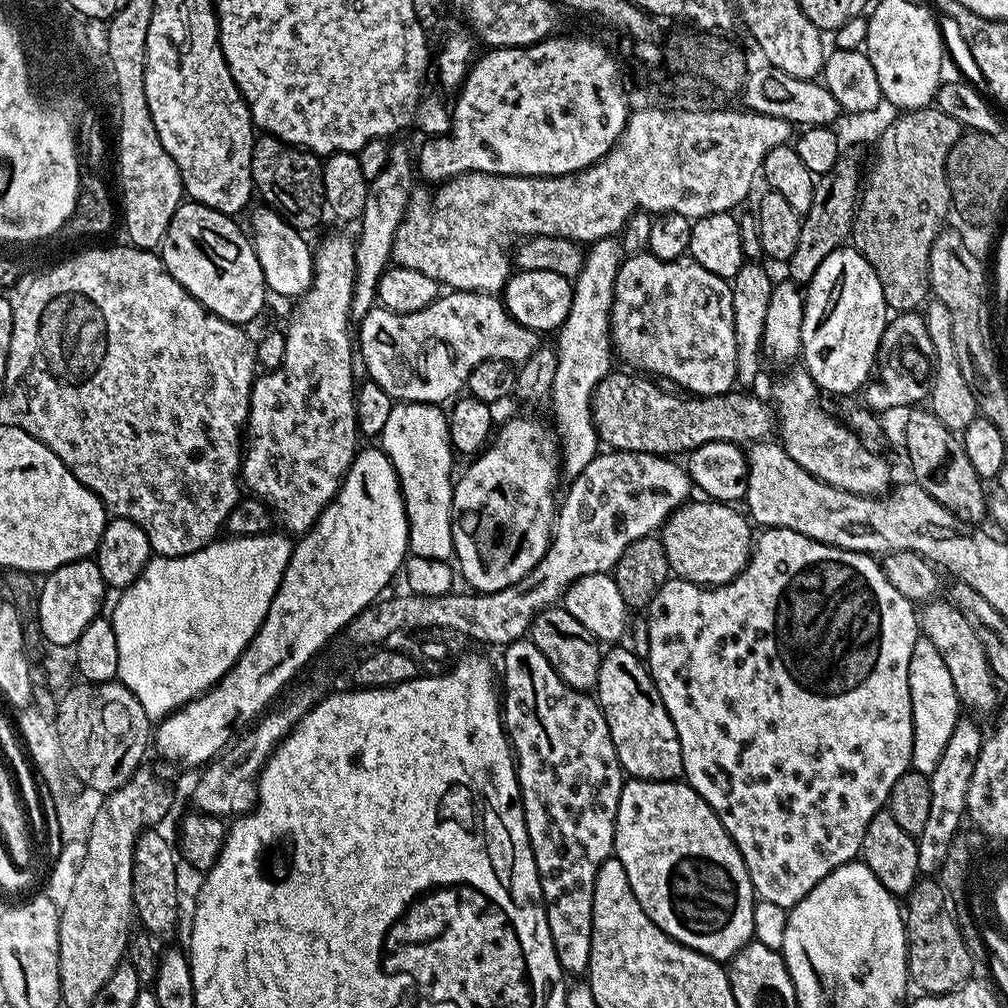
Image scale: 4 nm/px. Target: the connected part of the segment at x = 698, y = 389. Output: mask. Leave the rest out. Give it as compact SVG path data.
M647 250L629 255L617 270L613 287L611 347L619 359L621 356L626 363L636 367L633 369L643 370L656 378L665 376L681 384L685 393L701 397L733 391L736 384L736 343L731 283L710 274L706 266L691 258L663 261Z

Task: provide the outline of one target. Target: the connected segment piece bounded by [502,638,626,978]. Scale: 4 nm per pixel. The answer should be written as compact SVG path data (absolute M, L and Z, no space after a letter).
M531 639L515 640L504 652L502 672L502 723L514 749L516 777L520 779L520 799L524 802L524 821L540 875L540 894L550 926L560 967L572 978L587 973L592 941L594 878L598 866L614 852L618 802L626 773L620 767L604 711L588 692L572 688L556 673Z

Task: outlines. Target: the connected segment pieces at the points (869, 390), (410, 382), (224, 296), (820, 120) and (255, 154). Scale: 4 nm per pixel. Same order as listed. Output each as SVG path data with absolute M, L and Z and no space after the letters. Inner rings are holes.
M919 311L901 312L889 319L880 339L880 351L876 353L874 376L875 379L863 389L862 400L876 414L894 411L896 408L911 409L913 406L923 405L931 397L936 377L936 355L934 342L930 340L930 330L926 328L924 317Z
M448 290L437 296L436 300L430 306L426 306L422 310L414 310L414 314L398 314L391 312L386 307L375 306L360 320L360 340L358 336L358 356L364 359L364 368L367 379L373 380L378 386L382 386L382 390L386 390L386 394L392 397L393 401L408 401L410 403L424 403L443 405L443 400L451 401L453 398L459 397L465 391L468 375L470 370L474 370L474 366L478 366L478 362L486 362L487 360L508 360L513 366L519 366L524 361L530 359L538 347L538 333L530 330L526 326L522 326L518 321L509 314L508 309L504 307L503 299L499 295L492 292L462 292L459 290Z
M181 202L170 218L170 226L166 226L158 255L169 274L206 310L231 324L248 326L264 308L266 285L249 233L236 222L210 206Z
M769 64L747 73L742 89L743 104L749 111L782 118L794 126L829 127L835 125L842 109L827 87L816 80L798 79Z
M267 134L261 135L259 139L252 145L252 186L257 197L261 196L263 203L267 207L272 208L277 212L279 216L288 224L291 224L293 228L297 230L305 230L304 228L312 228L319 222L323 216L326 216L326 205L324 203L324 165L321 157L317 156L314 152L306 152L302 148L293 148L291 144L283 144L275 136Z

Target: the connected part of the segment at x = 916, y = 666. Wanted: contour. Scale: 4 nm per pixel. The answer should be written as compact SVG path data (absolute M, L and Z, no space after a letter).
M923 638L917 639L914 654L910 654L910 698L914 726L911 767L917 772L931 774L954 733L955 722L962 715L962 705L956 696L950 670L946 670L946 662L942 662L938 646Z

